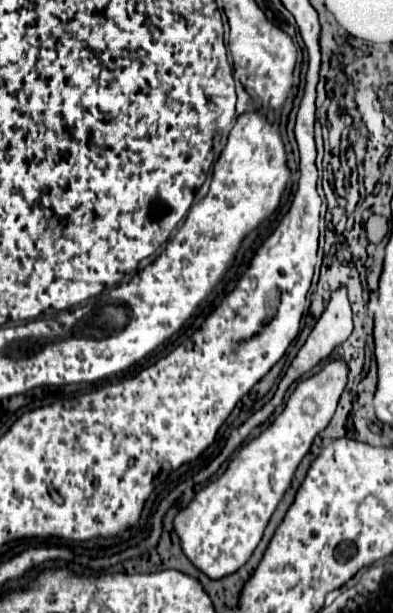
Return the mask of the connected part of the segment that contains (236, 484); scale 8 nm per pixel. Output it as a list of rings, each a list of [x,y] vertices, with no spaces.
[[[342,359],[330,361],[318,375],[300,381],[290,395],[286,409],[256,439],[250,439],[230,461],[228,469],[208,483],[192,503],[174,519],[174,529],[182,541],[186,557],[210,579],[226,577],[238,571],[254,553],[264,529],[288,491],[294,471],[312,441],[330,423],[338,399],[346,387],[348,367]]]

